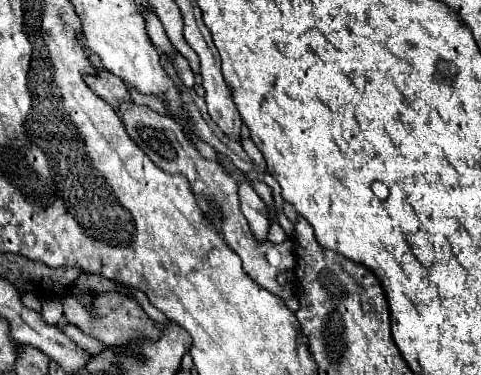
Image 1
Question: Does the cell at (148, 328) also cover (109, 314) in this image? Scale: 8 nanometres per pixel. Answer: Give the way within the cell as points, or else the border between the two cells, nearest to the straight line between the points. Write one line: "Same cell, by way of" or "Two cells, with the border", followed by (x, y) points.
Same cell, by way of (128, 323)

